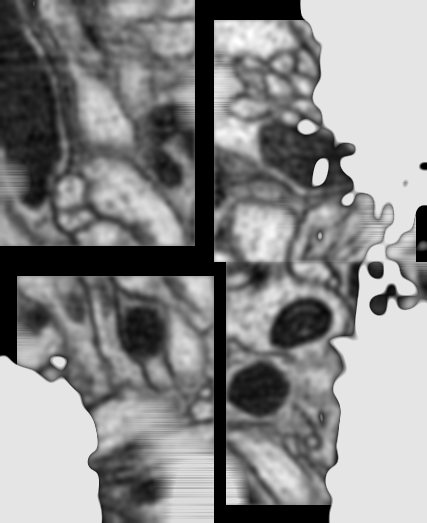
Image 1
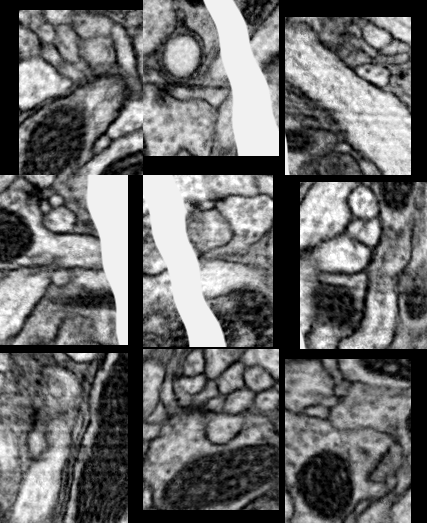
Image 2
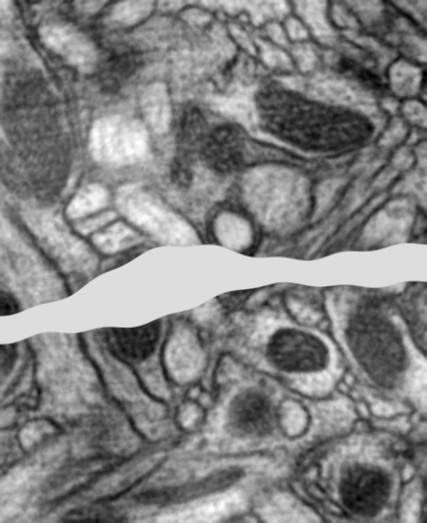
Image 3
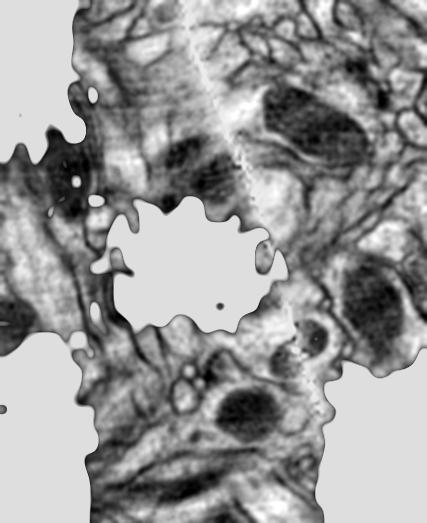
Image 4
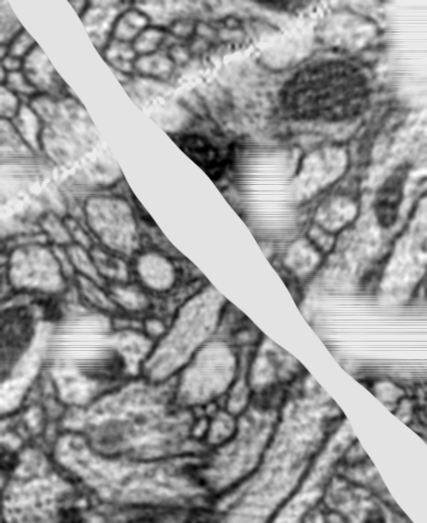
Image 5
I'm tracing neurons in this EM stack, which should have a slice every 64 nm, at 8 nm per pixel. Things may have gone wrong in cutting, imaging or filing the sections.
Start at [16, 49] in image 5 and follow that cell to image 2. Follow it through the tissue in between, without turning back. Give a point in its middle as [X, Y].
[192, 363]

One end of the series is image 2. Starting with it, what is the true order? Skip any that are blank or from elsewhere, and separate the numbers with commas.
2, 1, 4, 3, 5

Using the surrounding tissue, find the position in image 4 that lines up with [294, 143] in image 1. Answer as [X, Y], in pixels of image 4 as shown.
[298, 106]

